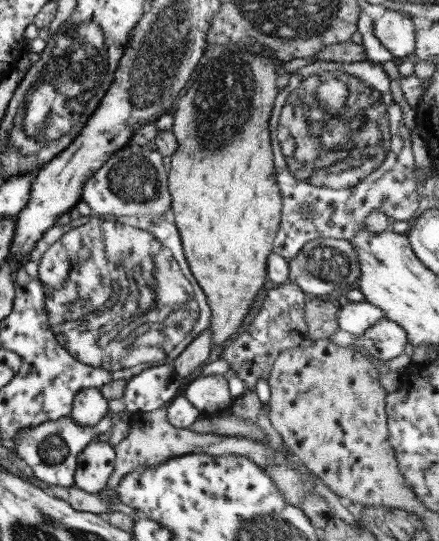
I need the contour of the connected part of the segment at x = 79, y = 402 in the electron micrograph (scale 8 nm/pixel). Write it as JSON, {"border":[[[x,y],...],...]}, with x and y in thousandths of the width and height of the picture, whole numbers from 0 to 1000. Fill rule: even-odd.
{"border":[[[187,717],[169,728],[155,769],[182,787],[214,787],[246,763],[241,741],[223,717]]]}

